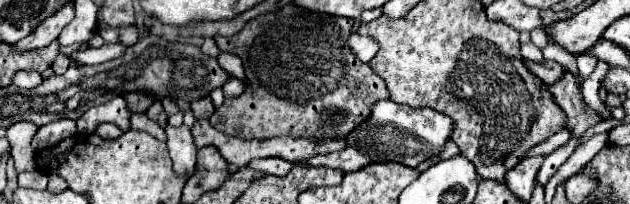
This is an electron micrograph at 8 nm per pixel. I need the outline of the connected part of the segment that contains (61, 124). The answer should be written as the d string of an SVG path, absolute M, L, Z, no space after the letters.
M62 118L58 122L50 122L46 126L40 126L32 144L34 144L34 150L40 152L40 150L46 150L46 148L60 144L64 138L70 138L74 134L76 134L76 122Z

